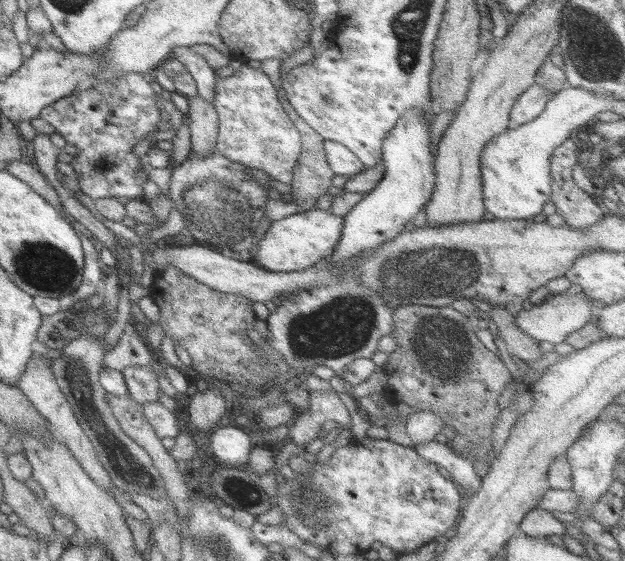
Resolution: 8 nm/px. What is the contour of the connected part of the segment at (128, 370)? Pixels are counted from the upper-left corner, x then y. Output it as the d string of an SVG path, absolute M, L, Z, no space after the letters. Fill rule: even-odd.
M147 364L140 367L129 365L120 371L124 378L129 398L137 404L159 402L159 385L157 375Z

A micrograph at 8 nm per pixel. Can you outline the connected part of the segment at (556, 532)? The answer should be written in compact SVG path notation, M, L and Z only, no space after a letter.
M534 508L524 514L518 525L518 533L539 539L547 536L561 538L561 535L566 534L566 531L565 526L553 518L551 513Z

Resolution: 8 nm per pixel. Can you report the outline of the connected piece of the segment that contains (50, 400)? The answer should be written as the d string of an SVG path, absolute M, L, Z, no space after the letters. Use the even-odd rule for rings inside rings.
M38 357L27 361L25 372L16 380L16 386L31 403L31 406L47 421L50 426L50 434L54 440L62 444L71 453L71 456L79 463L83 472L90 476L90 479L109 495L112 495L114 484L108 475L108 472L101 466L97 460L94 448L90 440L81 430L78 420L75 418L70 404L66 401L65 395L57 388L51 367L47 367Z

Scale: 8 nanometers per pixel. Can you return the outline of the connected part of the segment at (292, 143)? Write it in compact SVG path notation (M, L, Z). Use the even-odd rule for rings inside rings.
M242 65L228 78L215 78L211 105L218 121L214 150L244 168L253 168L288 185L301 143L300 134L279 105L271 80L260 69Z

